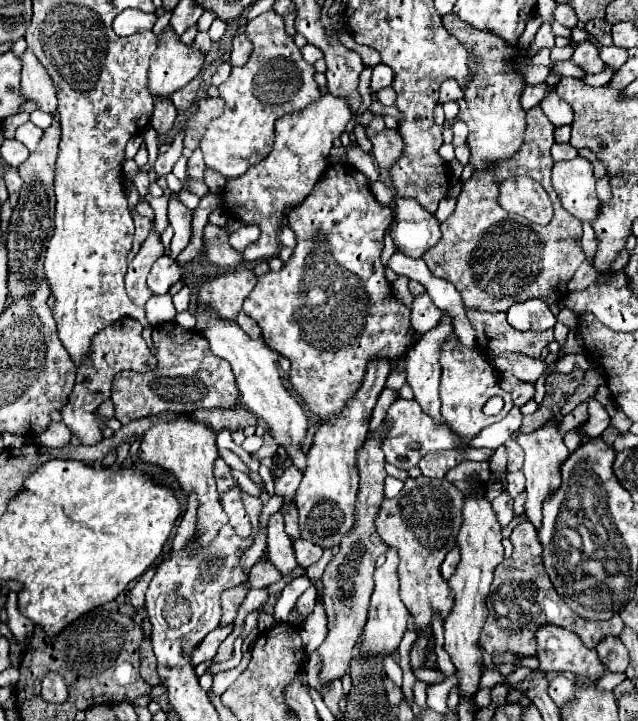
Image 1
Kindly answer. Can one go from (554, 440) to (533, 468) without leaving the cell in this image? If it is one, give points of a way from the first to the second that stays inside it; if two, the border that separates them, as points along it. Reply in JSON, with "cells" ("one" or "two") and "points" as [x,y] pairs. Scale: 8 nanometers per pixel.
{"cells":"one","points":[[546,460]]}

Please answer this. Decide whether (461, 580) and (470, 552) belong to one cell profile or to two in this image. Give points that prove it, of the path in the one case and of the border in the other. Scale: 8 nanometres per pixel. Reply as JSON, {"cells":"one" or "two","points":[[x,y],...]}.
{"cells":"one","points":[[465,566]]}

